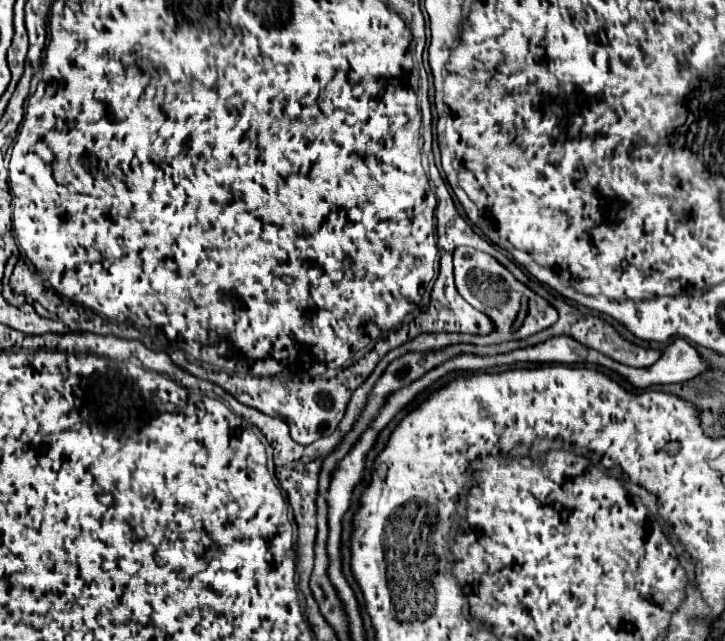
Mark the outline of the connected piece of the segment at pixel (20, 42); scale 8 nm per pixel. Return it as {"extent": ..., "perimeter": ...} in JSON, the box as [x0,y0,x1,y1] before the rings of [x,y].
{"extent":[7,14,27,92],"perimeter":[[[15,14],[15,36],[13,36],[13,44],[7,52],[9,70],[11,70],[13,78],[11,78],[11,84],[9,84],[7,92],[15,90],[19,78],[23,76],[25,58],[27,58],[27,30],[25,30],[25,24],[23,24],[23,14]]]}

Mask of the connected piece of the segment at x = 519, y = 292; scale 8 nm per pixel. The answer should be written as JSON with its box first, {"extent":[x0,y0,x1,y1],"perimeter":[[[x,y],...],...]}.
{"extent":[453,246,557,344],"perimeter":[[[461,246],[453,254],[455,264],[455,284],[463,294],[473,294],[477,298],[477,310],[493,320],[493,332],[485,336],[475,336],[471,344],[495,344],[505,340],[521,340],[539,330],[545,330],[557,322],[557,310],[531,288],[521,284],[503,264],[493,256],[479,252],[475,248]]]}

